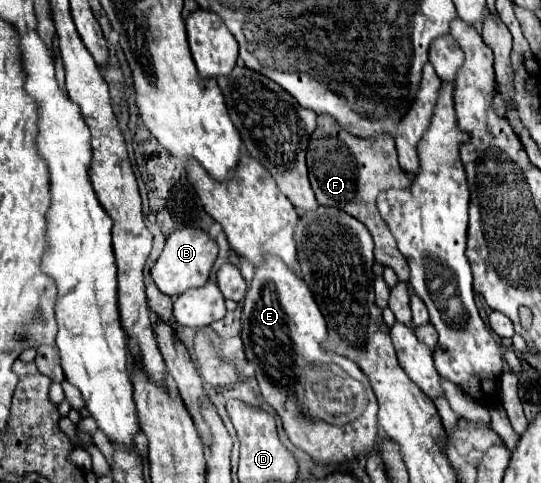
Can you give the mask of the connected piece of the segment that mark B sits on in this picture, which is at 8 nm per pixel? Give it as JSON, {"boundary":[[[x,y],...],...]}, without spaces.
{"boundary":[[[183,227],[179,231],[173,231],[167,237],[165,249],[163,249],[161,257],[157,259],[157,263],[153,265],[151,275],[161,293],[169,295],[171,299],[177,299],[181,293],[185,293],[189,289],[199,289],[207,283],[209,271],[211,271],[215,259],[217,259],[217,243],[207,233],[203,233],[195,227]]]}

